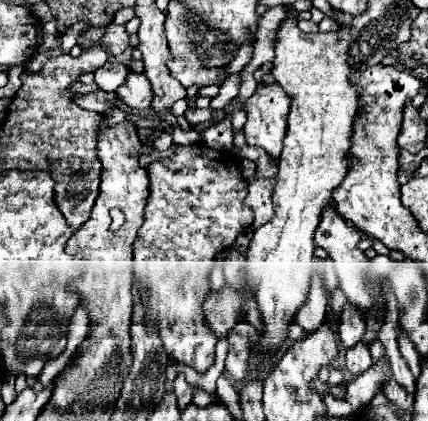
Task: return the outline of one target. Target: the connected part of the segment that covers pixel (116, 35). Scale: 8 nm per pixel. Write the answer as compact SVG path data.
M110 23L102 35L102 45L106 47L106 51L110 55L120 55L128 49L128 33L126 33L126 27L124 25L116 25L116 23Z

